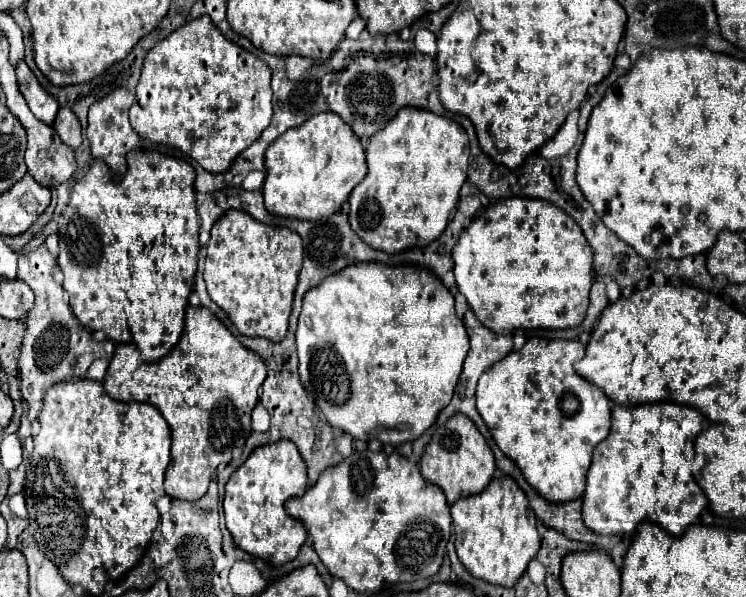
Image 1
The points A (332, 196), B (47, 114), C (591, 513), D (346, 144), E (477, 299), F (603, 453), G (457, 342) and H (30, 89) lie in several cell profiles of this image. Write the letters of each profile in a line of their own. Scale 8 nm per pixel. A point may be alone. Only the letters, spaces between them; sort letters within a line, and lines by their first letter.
A D
B H
C F
E
G

